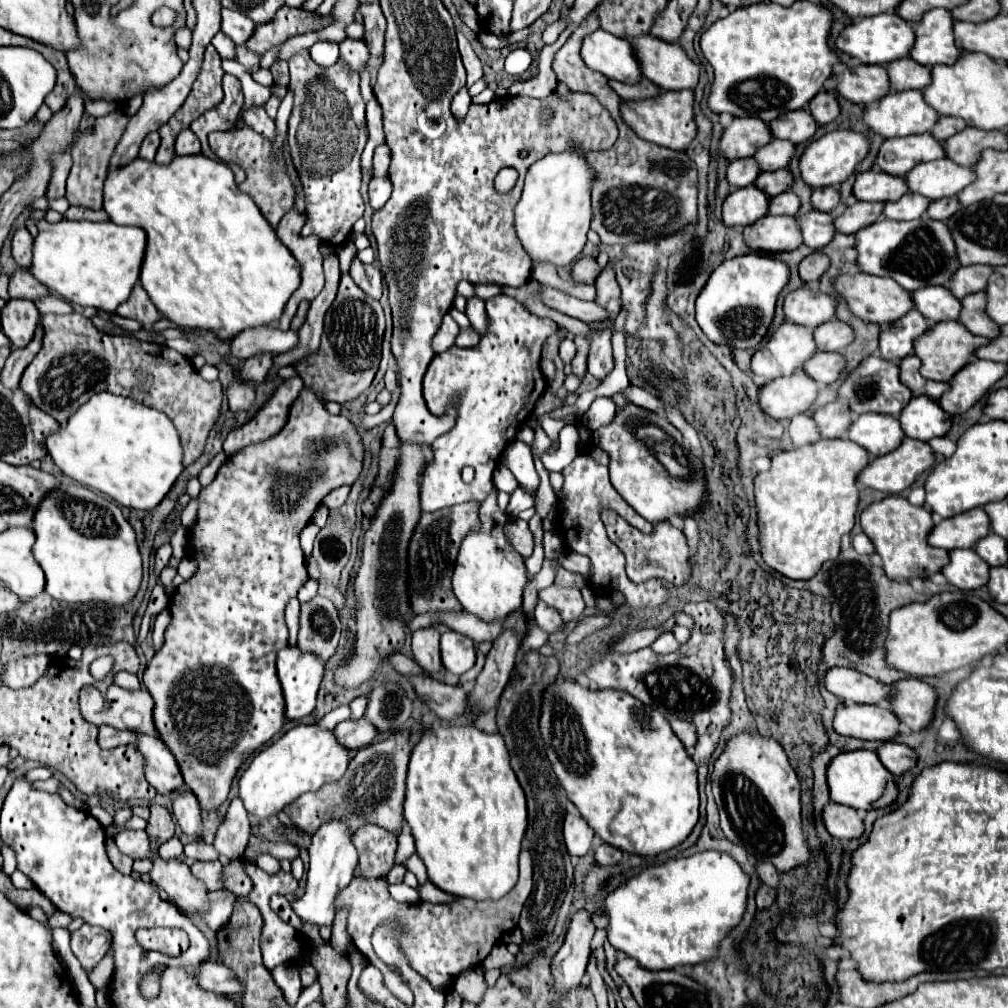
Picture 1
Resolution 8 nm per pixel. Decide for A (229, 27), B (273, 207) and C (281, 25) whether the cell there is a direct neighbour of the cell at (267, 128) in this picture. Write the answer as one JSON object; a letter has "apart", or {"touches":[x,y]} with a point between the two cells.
{"A":"apart","B":{"touches":[256,131]},"C":"apart"}

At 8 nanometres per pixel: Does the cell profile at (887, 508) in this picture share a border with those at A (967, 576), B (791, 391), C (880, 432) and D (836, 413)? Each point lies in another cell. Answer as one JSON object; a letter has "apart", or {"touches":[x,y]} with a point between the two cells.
{"A":{"touches":[944,564]},"B":"apart","C":"apart","D":"apart"}

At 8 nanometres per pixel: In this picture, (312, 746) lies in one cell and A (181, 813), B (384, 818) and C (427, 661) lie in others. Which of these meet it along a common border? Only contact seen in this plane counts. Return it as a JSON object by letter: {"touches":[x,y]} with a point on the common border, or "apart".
{"A":"apart","B":{"touches":[319,788]},"C":"apart"}

